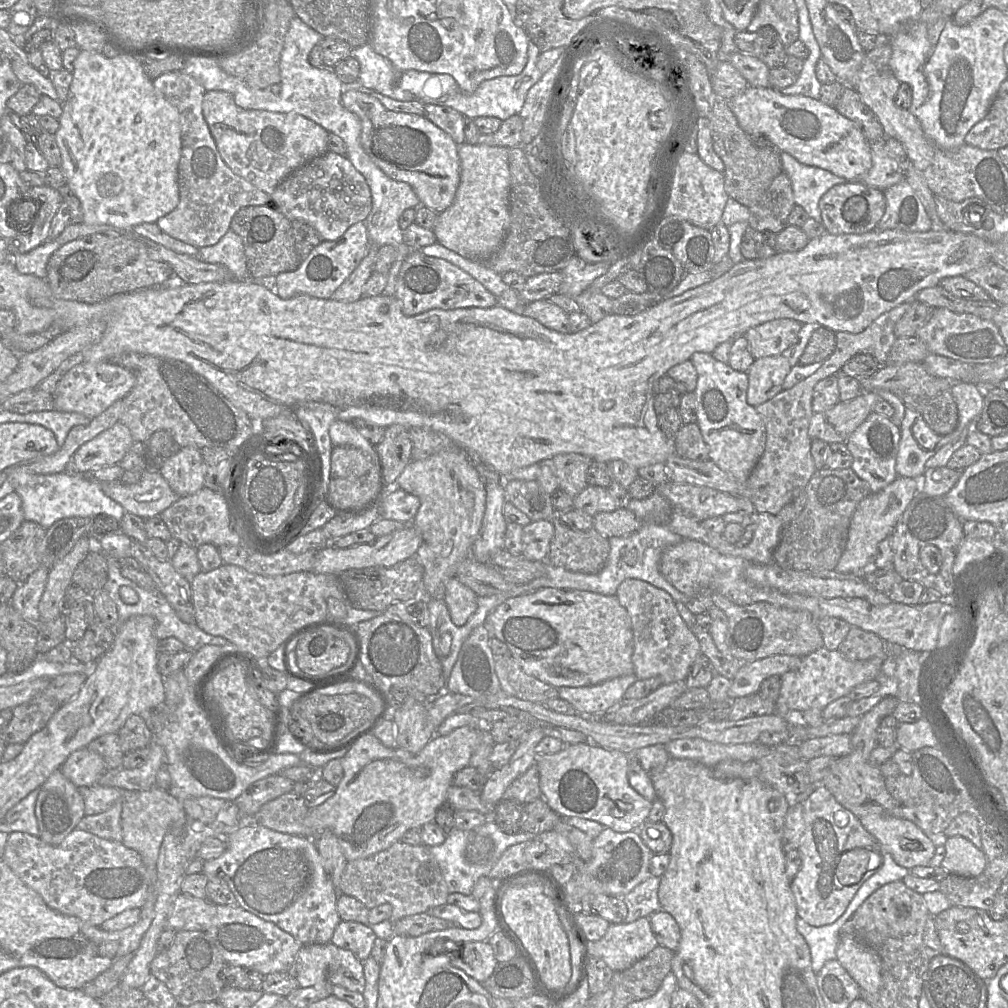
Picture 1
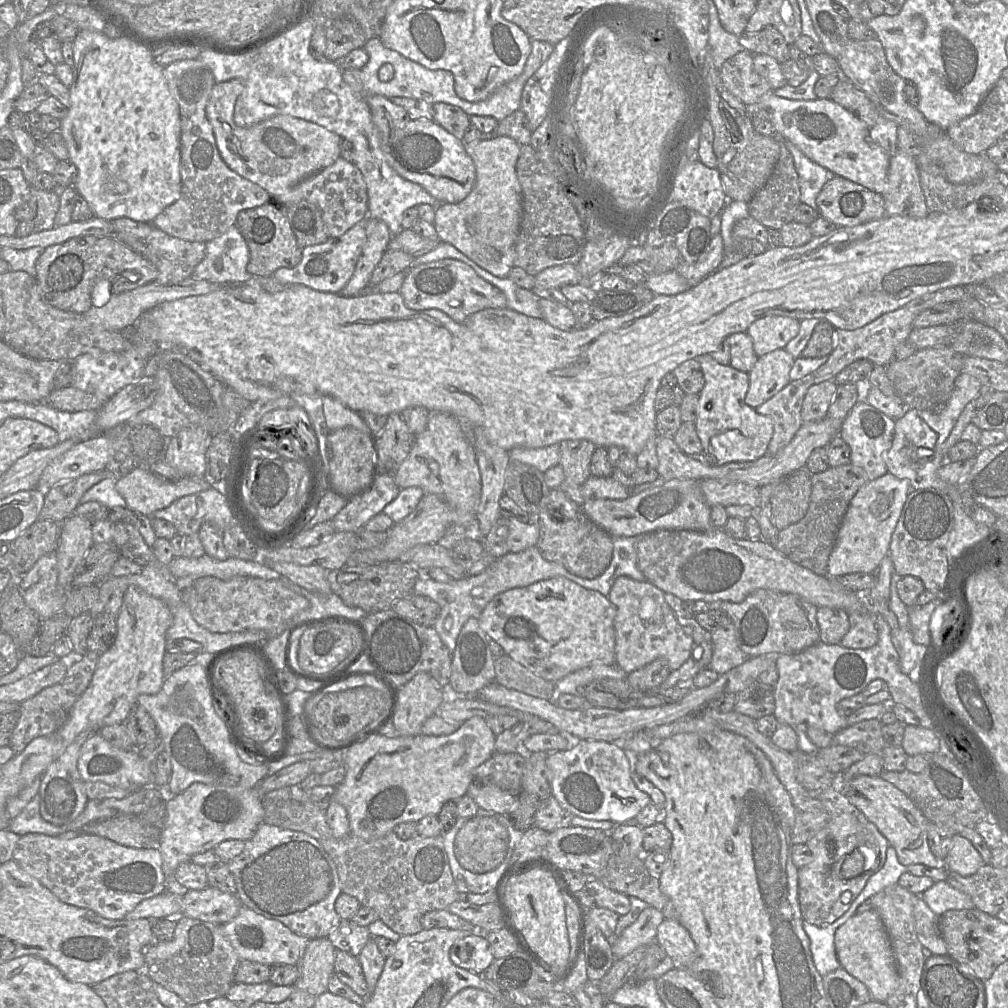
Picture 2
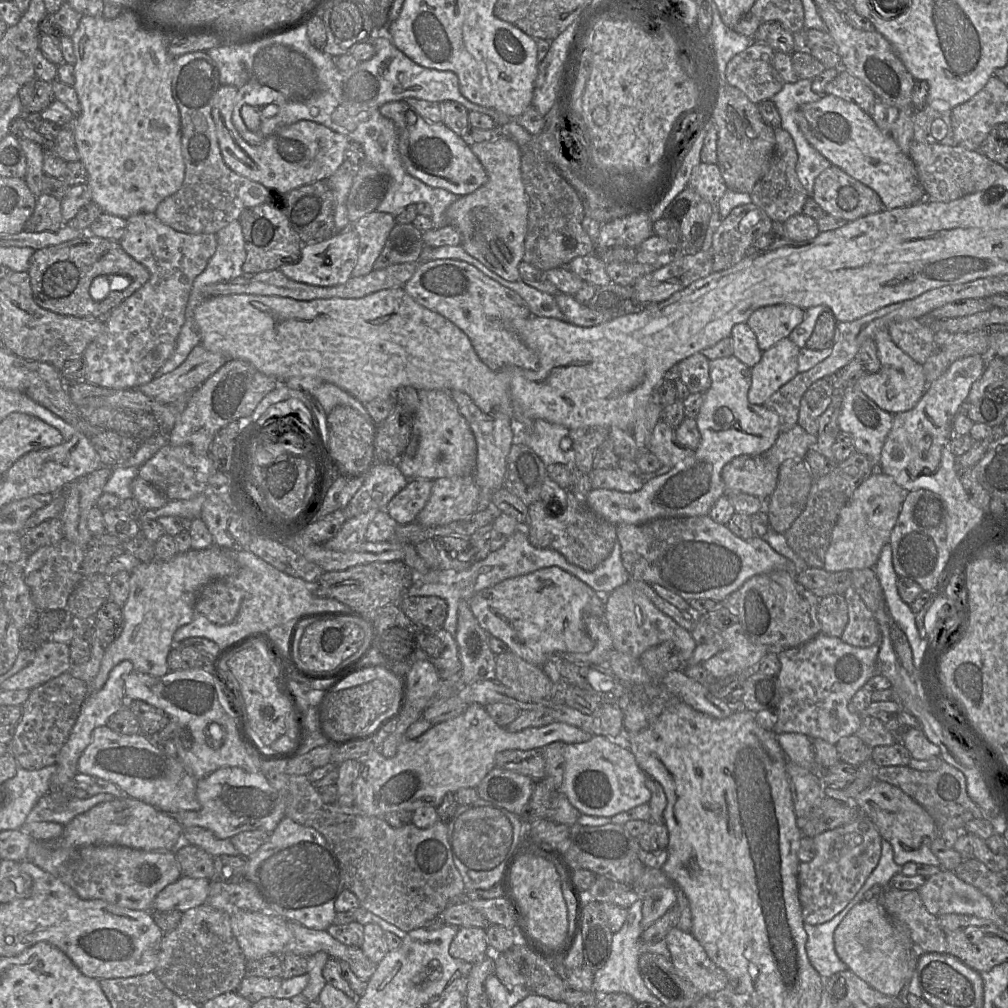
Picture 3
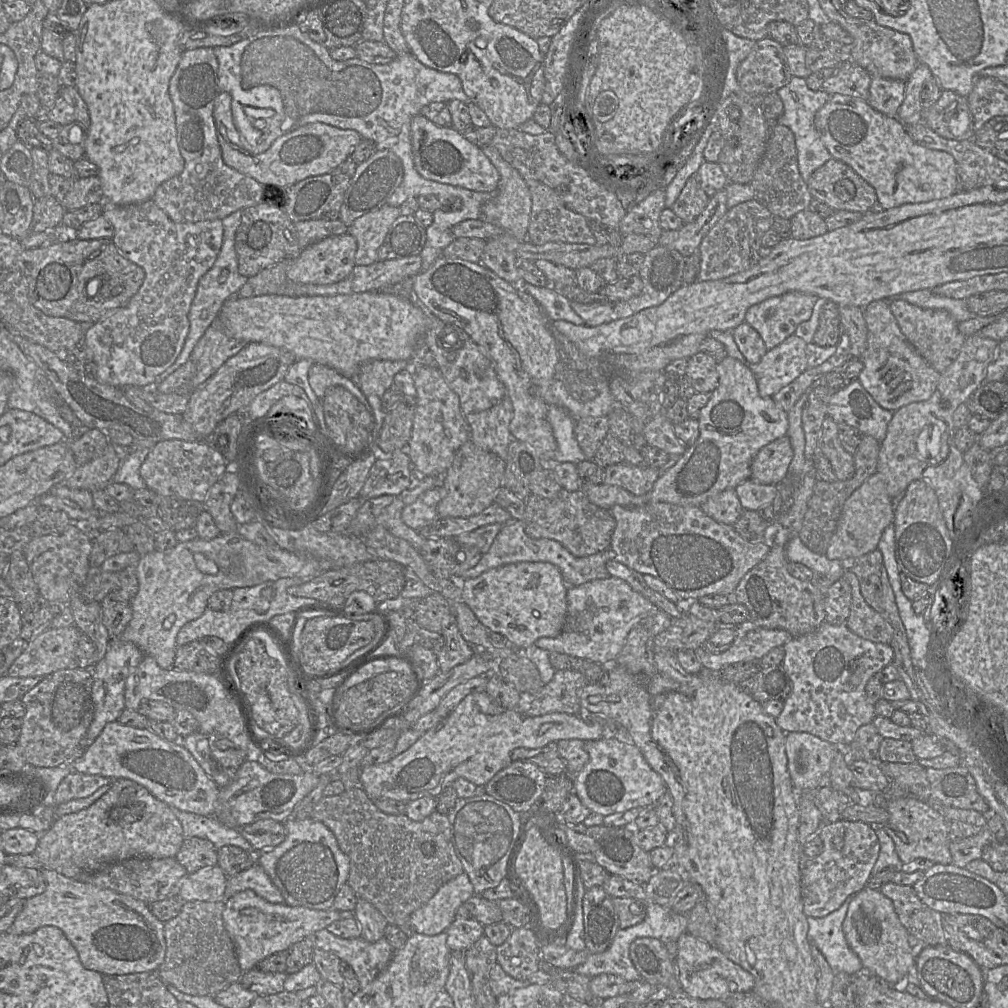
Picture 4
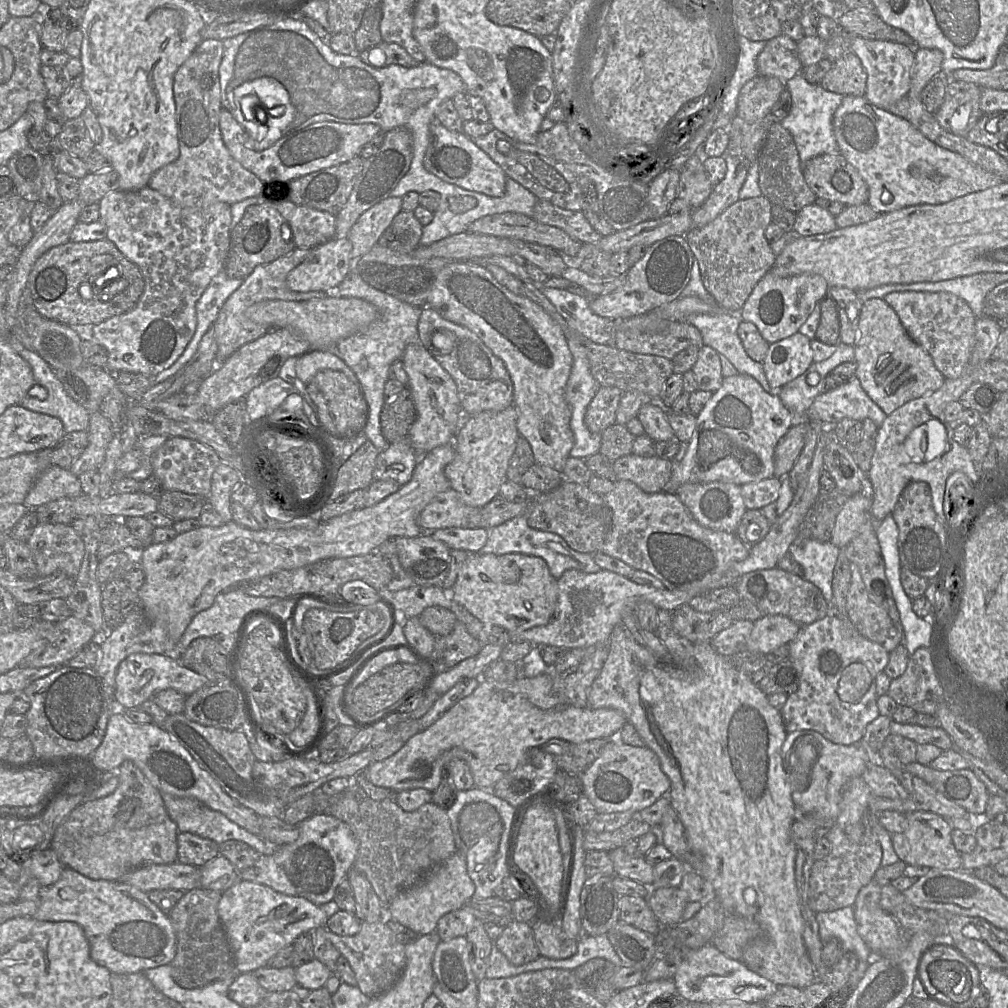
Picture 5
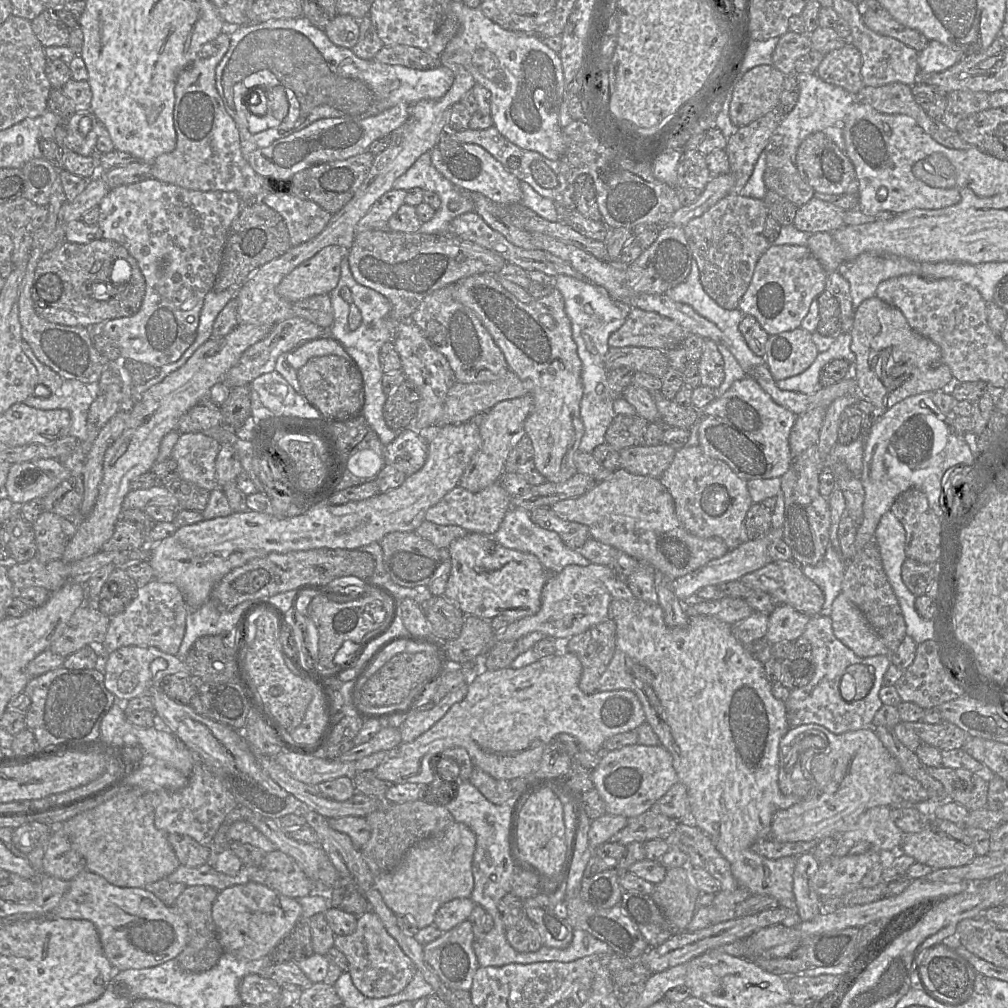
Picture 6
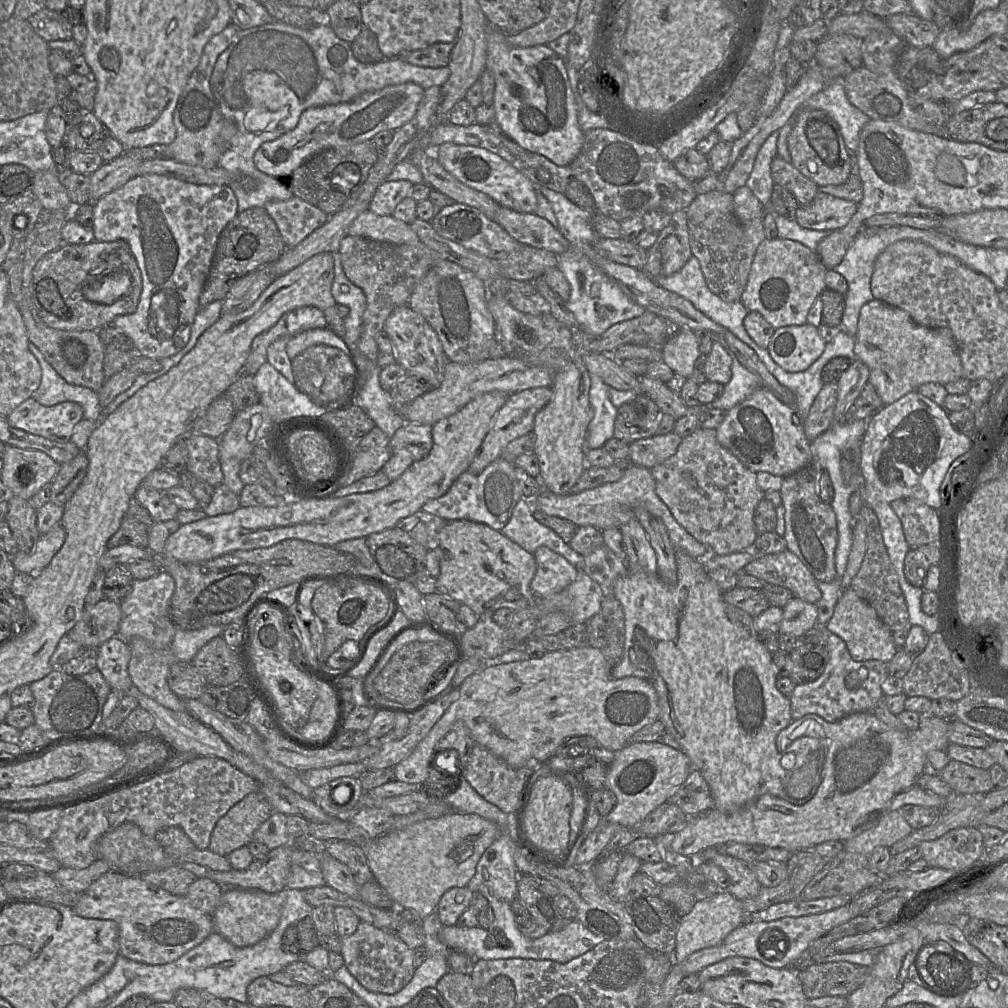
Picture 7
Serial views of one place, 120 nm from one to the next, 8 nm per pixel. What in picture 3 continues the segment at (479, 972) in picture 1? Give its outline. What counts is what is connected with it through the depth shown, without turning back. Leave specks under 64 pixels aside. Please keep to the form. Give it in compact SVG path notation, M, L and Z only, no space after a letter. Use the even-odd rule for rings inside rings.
M459 927L449 947L449 953L453 958L468 964L477 962L489 951L486 929L478 927Z

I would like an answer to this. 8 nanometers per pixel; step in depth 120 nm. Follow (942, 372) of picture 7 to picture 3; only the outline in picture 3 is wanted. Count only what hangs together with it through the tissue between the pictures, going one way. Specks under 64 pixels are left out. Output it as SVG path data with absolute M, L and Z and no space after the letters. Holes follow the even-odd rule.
M888 329L880 330L874 337L881 367L876 373L865 373L855 384L881 409L891 414L912 409L924 395L928 385L922 365L903 352L892 340Z

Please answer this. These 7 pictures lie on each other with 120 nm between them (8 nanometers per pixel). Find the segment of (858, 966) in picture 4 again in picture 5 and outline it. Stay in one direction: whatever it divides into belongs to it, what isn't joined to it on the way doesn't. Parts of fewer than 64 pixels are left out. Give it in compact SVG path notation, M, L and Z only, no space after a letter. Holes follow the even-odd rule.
M853 907L818 912L816 920L823 945L830 940L838 940L843 951L855 953L860 962L873 959L874 955L858 933Z

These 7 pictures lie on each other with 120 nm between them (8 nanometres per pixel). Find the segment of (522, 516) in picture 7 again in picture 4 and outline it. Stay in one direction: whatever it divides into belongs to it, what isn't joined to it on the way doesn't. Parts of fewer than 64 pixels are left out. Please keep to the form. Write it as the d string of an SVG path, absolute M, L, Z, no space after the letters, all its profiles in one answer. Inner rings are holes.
M512 519L502 525L490 549L482 555L482 558L474 567L462 573L458 581L478 577L489 569L507 564L549 562L560 570L563 580L568 586L579 586L592 580L610 577L611 575L607 571L606 564L611 560L615 560L615 552L610 548L590 556L576 557L555 540L531 538L525 531L524 521Z

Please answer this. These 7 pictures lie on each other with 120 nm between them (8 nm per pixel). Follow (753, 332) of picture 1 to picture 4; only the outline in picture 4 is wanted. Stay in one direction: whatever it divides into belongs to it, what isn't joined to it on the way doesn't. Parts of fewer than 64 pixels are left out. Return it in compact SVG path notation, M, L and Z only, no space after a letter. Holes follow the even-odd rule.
M787 292L751 306L745 321L763 339L768 350L795 333L797 326L810 319L818 297L801 292Z

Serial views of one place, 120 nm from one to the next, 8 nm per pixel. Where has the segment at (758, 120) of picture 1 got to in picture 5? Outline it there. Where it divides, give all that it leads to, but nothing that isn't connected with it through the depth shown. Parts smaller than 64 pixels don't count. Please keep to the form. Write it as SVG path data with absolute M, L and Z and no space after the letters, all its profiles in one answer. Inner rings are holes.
M843 97L834 113L833 130L840 153L868 186L867 204L881 214L916 205L944 204L1002 183L998 176L937 146L908 121L876 107L865 97Z

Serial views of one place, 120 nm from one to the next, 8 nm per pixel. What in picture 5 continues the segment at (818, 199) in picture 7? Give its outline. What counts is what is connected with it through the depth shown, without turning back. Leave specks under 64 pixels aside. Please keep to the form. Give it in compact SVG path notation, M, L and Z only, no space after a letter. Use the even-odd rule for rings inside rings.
M810 204L796 213L793 231L802 237L826 234L836 230L835 216L826 209Z

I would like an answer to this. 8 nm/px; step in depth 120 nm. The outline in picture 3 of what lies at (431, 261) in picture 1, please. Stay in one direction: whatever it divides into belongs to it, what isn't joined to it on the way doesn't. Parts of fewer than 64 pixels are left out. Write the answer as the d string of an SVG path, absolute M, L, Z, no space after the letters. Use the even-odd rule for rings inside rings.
M453 259L430 260L418 265L414 275L404 285L404 289L419 304L443 315L463 330L480 359L490 369L496 371L507 366L537 369L539 364L537 355L511 329L511 322L514 319L532 316L526 302L517 292L489 278L473 265Z

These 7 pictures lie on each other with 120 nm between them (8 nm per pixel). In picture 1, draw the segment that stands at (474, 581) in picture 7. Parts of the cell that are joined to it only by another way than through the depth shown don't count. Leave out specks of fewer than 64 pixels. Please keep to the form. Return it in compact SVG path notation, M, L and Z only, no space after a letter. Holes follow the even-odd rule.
M544 587L506 599L489 614L485 625L491 637L506 644L509 654L526 674L556 688L592 686L634 674L632 624L615 595Z

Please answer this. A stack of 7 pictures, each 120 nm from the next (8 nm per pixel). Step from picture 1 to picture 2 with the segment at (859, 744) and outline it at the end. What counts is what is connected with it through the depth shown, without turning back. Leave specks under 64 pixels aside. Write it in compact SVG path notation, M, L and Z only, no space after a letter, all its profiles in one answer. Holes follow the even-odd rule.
M861 775L844 785L842 794L877 827L889 844L894 847L898 861L902 865L924 864L932 868L944 865L944 861L932 853L928 844L929 819L905 793L893 784L880 776Z

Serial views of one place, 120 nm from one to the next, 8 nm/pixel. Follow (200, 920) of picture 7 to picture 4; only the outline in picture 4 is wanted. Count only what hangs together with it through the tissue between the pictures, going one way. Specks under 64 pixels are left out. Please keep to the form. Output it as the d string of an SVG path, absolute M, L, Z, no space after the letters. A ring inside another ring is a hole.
M47 867L42 868L46 881L43 893L25 900L22 911L7 930L12 934L29 934L42 926L58 927L78 952L82 965L103 975L125 975L158 971L166 954L164 923L150 911L148 904L111 889L100 888L86 880L74 880Z

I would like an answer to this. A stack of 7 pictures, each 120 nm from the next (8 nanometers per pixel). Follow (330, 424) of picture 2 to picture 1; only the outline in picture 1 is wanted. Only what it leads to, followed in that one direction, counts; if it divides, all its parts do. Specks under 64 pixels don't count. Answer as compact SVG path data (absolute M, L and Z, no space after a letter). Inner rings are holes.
M335 419L329 428L329 435L333 446L353 446L366 453L380 466L380 458L375 446L357 429L351 421Z

